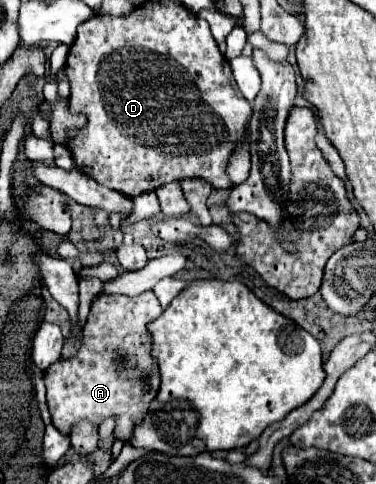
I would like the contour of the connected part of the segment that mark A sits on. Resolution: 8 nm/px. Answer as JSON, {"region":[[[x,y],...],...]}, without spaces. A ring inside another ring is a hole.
{"region":[[[144,292],[140,296],[100,296],[88,314],[88,322],[84,328],[84,344],[78,350],[78,356],[72,360],[58,360],[44,372],[46,388],[48,388],[48,408],[52,416],[52,424],[62,432],[70,434],[70,428],[78,420],[90,420],[92,424],[100,424],[102,418],[116,418],[114,436],[120,440],[128,440],[134,432],[134,424],[144,418],[148,412],[150,402],[158,394],[160,376],[158,366],[154,358],[150,356],[150,344],[148,338],[148,322],[158,318],[162,314],[162,306],[154,292]]]}

